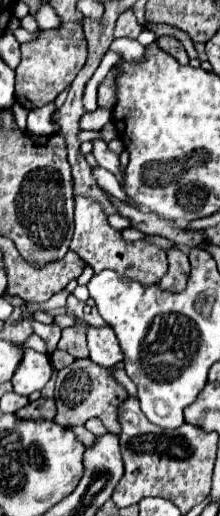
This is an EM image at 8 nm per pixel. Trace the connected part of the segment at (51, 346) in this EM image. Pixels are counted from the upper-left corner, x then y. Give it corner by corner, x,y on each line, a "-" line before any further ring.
33,320
31,326
33,326
33,332
35,332
39,338
45,340
45,344
47,344
47,352
51,354
51,352
57,348
57,342
59,342
59,338
61,338
61,328
55,326
55,324
47,326
47,324
35,322
35,320

